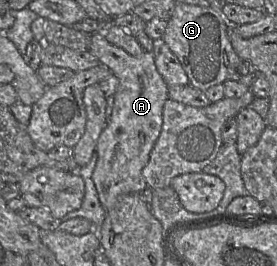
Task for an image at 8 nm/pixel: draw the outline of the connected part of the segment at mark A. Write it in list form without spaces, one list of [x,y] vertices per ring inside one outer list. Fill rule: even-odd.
[[[101,33],[91,34],[88,50],[99,62],[109,68],[118,79],[118,87],[113,96],[113,108],[109,121],[101,132],[97,144],[97,162],[92,173],[98,199],[108,212],[118,198],[125,194],[141,193],[148,188],[142,175],[142,170],[149,161],[150,153],[156,143],[162,128],[162,113],[168,97],[168,86],[158,72],[152,52],[144,52],[141,56],[131,56],[123,49],[111,44]]]

